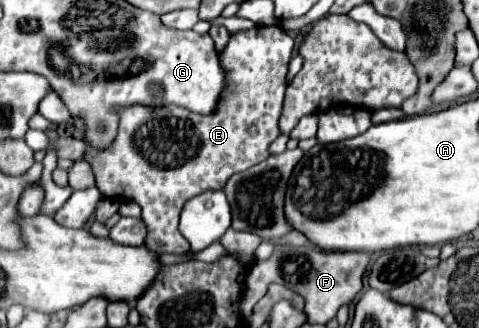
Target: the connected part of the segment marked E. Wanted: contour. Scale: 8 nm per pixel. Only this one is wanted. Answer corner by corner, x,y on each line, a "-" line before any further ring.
253,26
249,30
233,32
227,46
219,54
219,64
225,70
225,90
221,92
215,112
203,116
177,106
151,110
149,106
133,104
121,110
119,134
107,150
93,150
87,146
87,162
93,166
99,192
105,198
135,200
141,206
141,218
147,228
145,246
151,252
185,254
189,250
189,242
177,228
181,206
195,194
205,190
221,190
221,186
225,186
235,172
247,170
269,156
269,146
279,136
277,120
281,114
293,48
293,38
281,26

